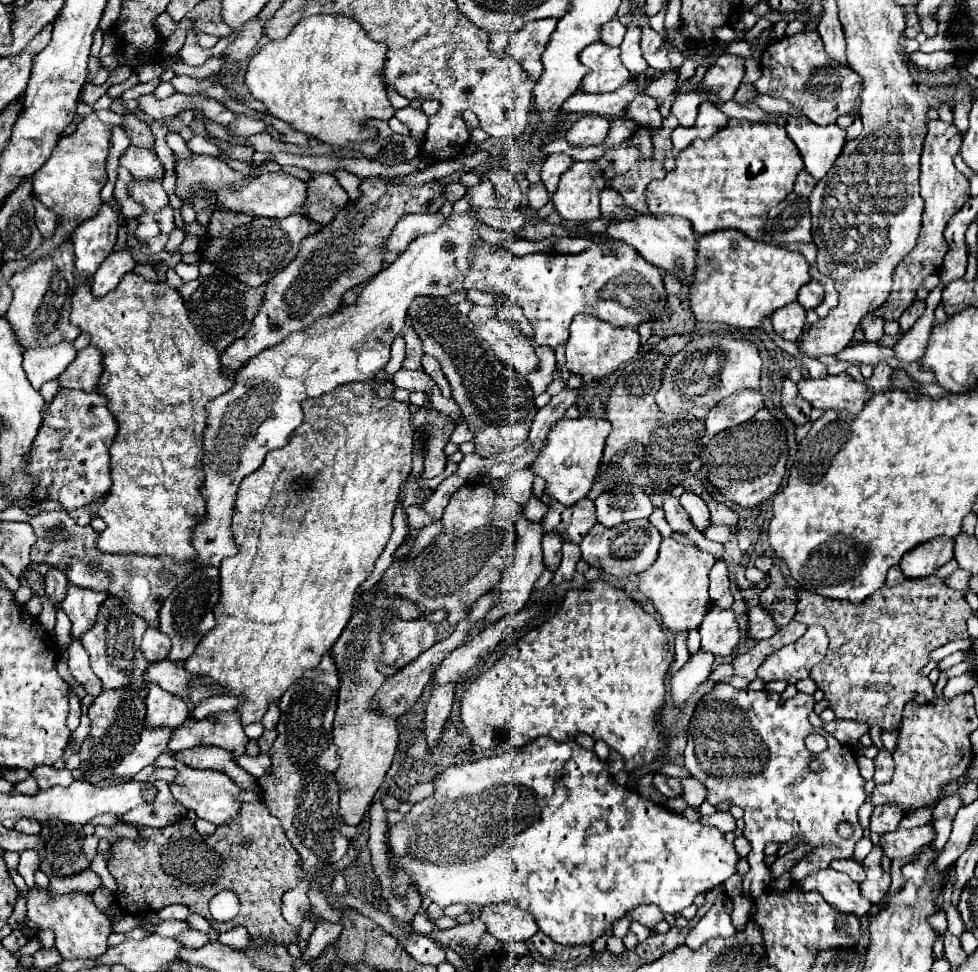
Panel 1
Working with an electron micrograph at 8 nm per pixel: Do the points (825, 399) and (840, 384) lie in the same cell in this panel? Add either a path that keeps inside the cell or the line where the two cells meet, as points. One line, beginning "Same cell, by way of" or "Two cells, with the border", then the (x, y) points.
Same cell, by way of (830, 390)

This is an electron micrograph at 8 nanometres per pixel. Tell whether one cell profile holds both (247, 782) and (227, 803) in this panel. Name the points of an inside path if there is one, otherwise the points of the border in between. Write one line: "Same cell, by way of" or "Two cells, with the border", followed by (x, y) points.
Two cells, with the border (173, 753), (173, 757), (178, 762), (183, 762), (186, 766), (227, 774), (243, 790)

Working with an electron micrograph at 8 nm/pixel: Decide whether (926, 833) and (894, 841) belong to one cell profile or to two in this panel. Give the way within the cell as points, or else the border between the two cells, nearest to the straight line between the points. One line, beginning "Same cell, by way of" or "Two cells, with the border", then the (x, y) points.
Same cell, by way of (910, 841)

